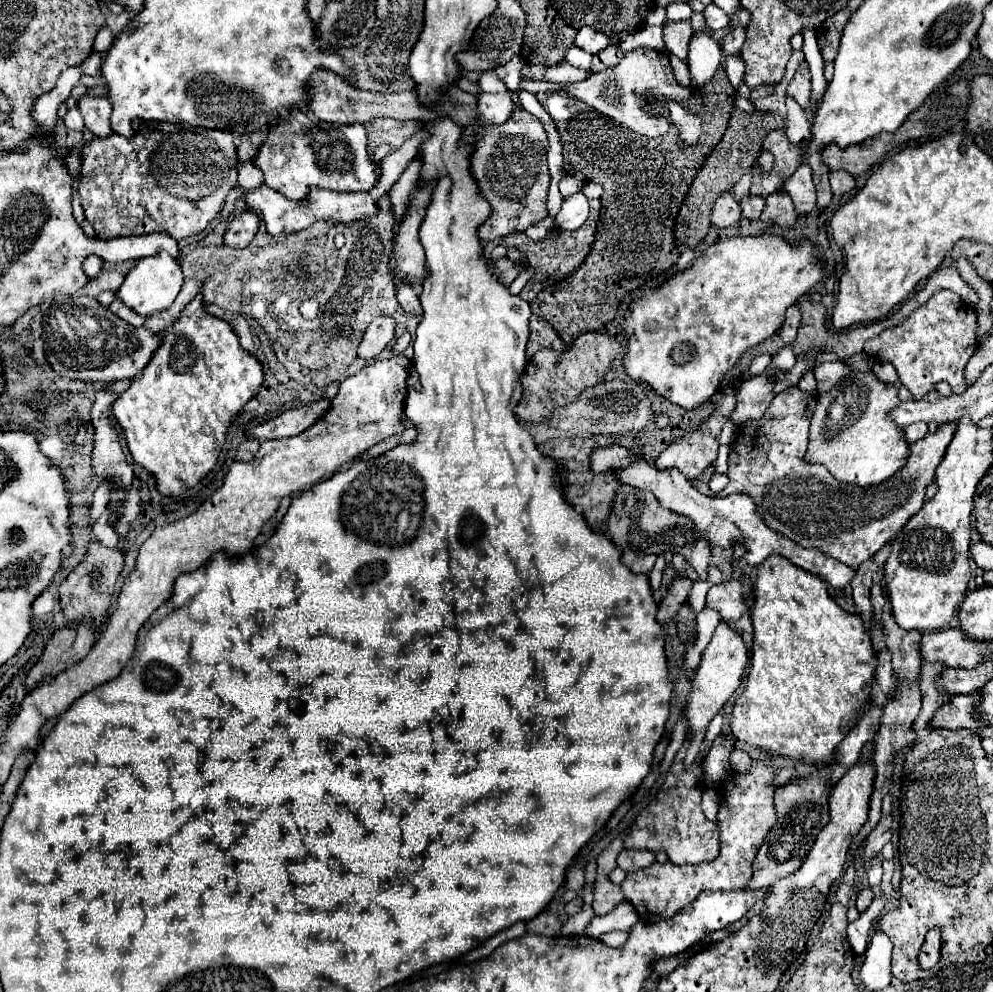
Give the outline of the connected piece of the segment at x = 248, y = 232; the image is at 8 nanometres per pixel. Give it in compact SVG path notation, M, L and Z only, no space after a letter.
M243 212L241 216L233 218L227 232L225 232L225 246L229 248L245 248L251 244L259 228L259 216L253 212Z

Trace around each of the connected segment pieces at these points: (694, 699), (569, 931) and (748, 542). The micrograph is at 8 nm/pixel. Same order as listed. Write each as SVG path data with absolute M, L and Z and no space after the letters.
M719 622L709 646L705 648L703 656L701 656L701 662L699 662L699 668L697 668L697 674L693 678L693 688L691 688L691 694L687 696L687 718L689 718L689 730L693 732L691 736L691 742L689 742L689 750L687 750L687 756L685 756L685 766L691 766L699 754L699 748L701 748L701 742L705 738L705 732L707 732L707 724L711 722L711 718L727 704L727 700L733 696L733 692L741 686L741 678L743 678L743 672L745 672L745 666L747 666L747 644L743 640L743 634L727 624L727 622Z
M594 886L581 890L583 894L583 910L579 914L569 917L561 929L562 936L581 936L585 933L585 928L593 918L593 908L591 903L594 897Z
M621 444L593 448L591 450L591 470L595 474L611 470L621 484L635 486L635 488L641 488L641 490L655 494L655 498L659 500L659 504L663 508L691 518L695 522L699 534L705 536L713 546L731 548L733 542L741 540L745 546L745 560L751 566L759 566L765 558L777 554L777 556L787 558L795 566L823 578L833 588L843 590L853 580L853 570L849 570L849 566L841 566L841 562L821 554L819 550L805 550L805 548L797 546L795 542L789 542L789 538L777 534L775 530L769 530L765 526L765 522L761 522L761 516L757 514L757 508L753 506L753 500L747 494L729 494L725 498L705 496L705 494L697 492L679 470L657 470L653 462L647 462L647 460L635 456L633 452L627 452L627 448Z

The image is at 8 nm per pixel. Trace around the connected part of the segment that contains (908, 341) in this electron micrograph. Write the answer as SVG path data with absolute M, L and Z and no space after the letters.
M937 290L925 304L913 310L897 326L891 326L865 342L865 352L873 358L891 362L899 374L901 384L915 396L923 398L941 380L951 384L953 394L967 388L965 366L977 350L977 310L963 302L951 290Z

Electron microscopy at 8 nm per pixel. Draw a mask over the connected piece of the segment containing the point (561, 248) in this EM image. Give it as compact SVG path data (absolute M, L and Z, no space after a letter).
M591 200L591 214L587 218L587 224L583 224L581 228L573 230L573 232L567 232L567 230L561 230L561 228L553 228L547 238L543 238L541 242L535 242L531 240L527 234L523 232L515 232L511 236L507 236L503 240L503 244L507 248L517 248L521 250L525 256L527 256L527 264L535 266L537 272L535 276L529 280L529 284L525 284L525 288L521 290L521 298L525 298L527 302L531 302L547 284L555 284L559 280L563 280L565 276L569 276L573 270L577 270L577 266L581 266L589 254L589 248L591 244L595 242L595 230L597 230L597 220L599 220L599 214L601 214L601 200Z

